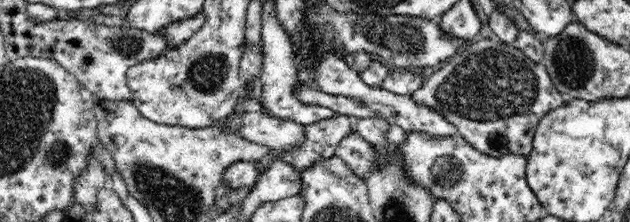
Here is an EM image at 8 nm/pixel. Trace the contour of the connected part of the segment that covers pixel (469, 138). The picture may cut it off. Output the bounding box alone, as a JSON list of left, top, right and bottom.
[411,39,563,158]

